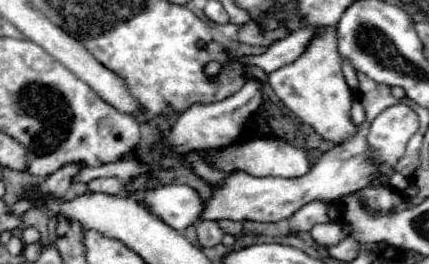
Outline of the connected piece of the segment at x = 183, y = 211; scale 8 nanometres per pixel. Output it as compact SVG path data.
M162 185L148 189L144 201L154 215L176 231L194 225L204 211L204 201L188 185Z

